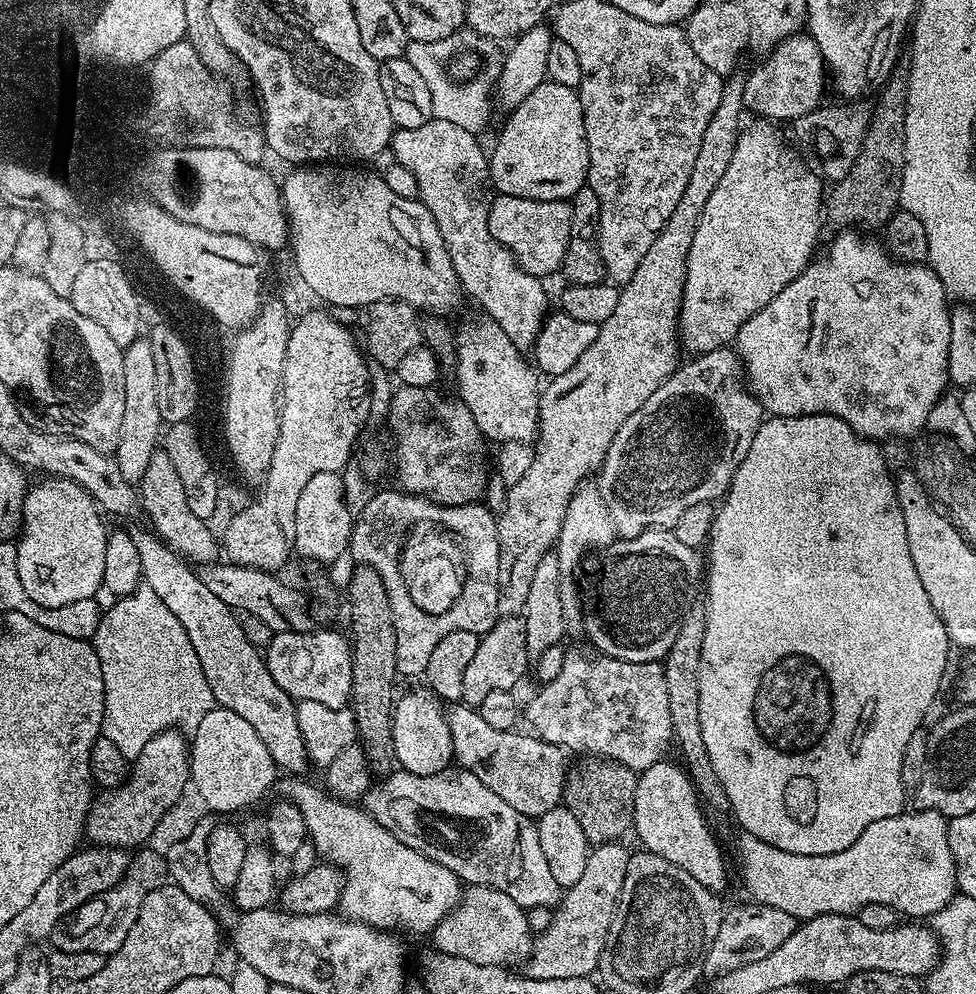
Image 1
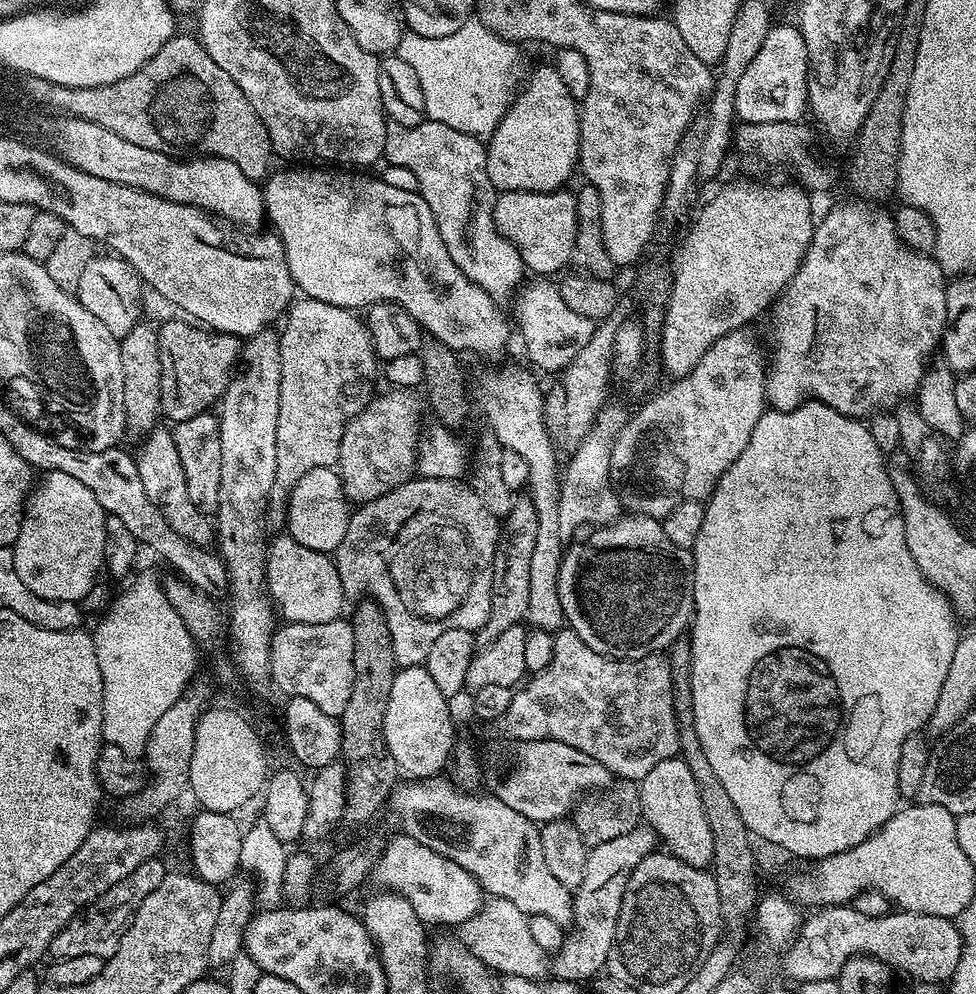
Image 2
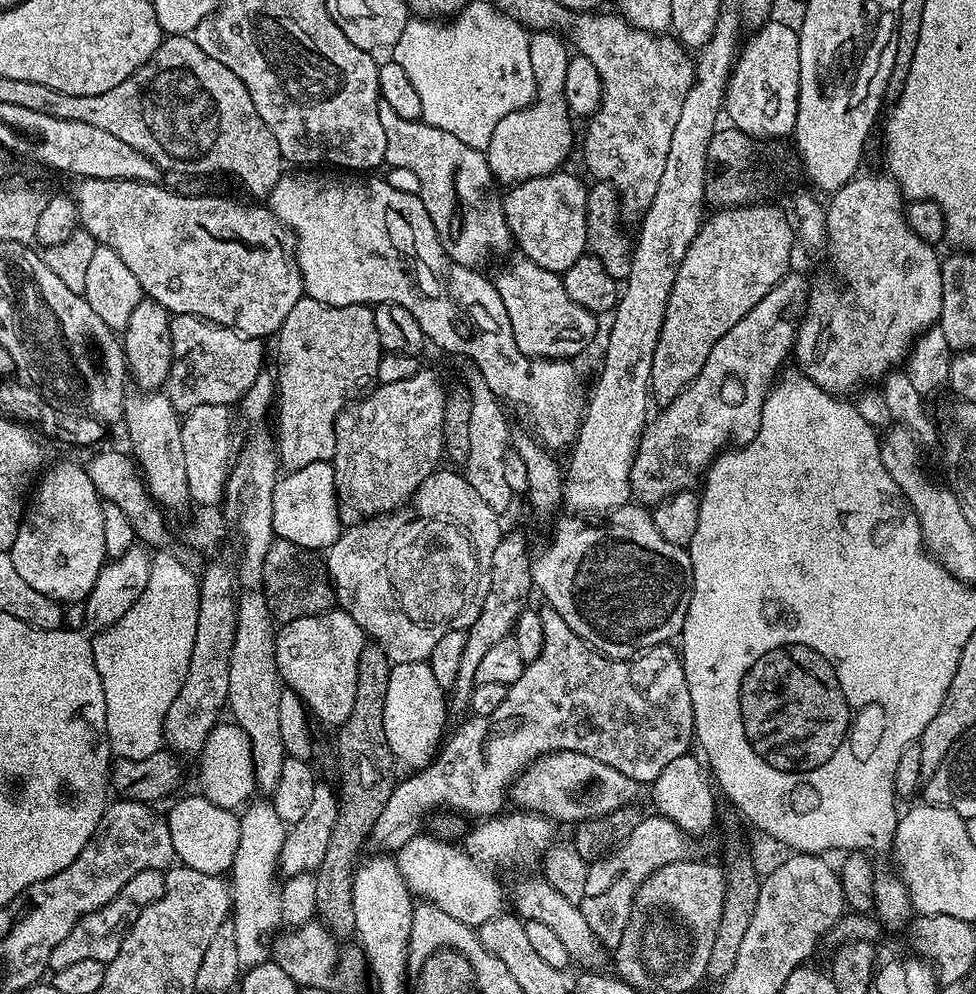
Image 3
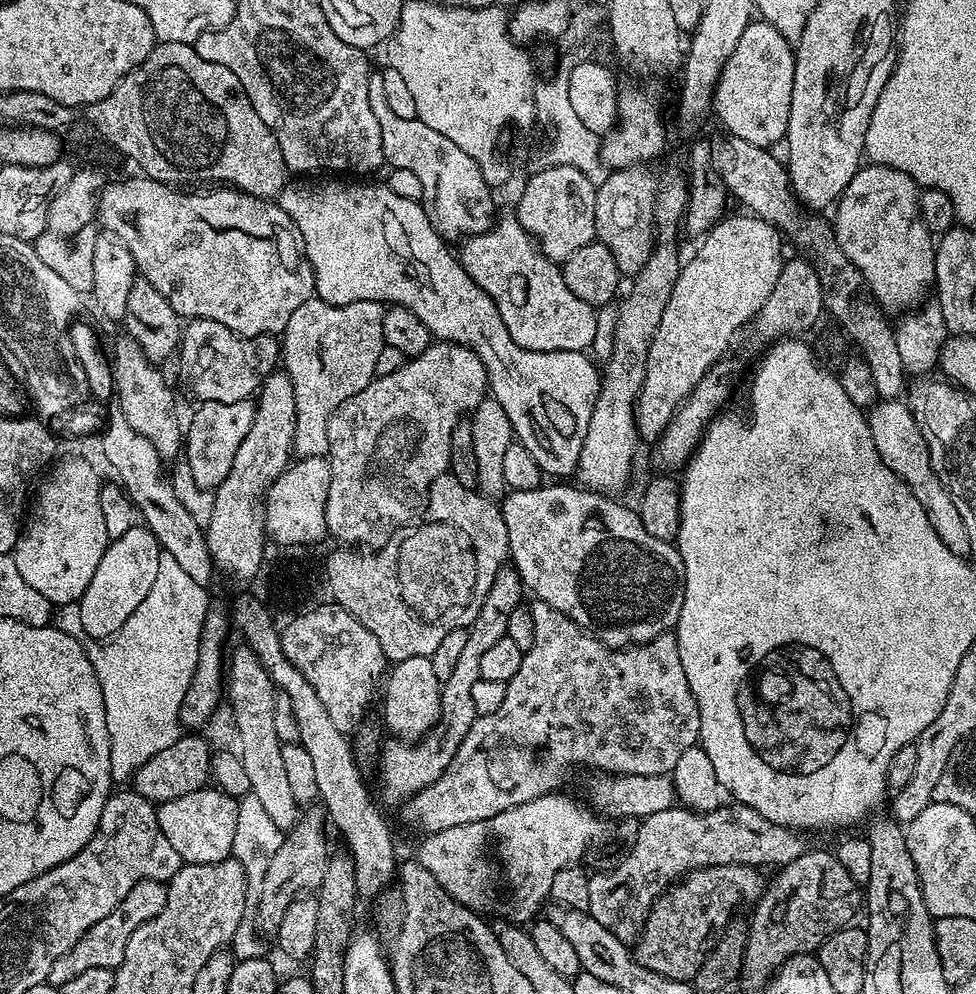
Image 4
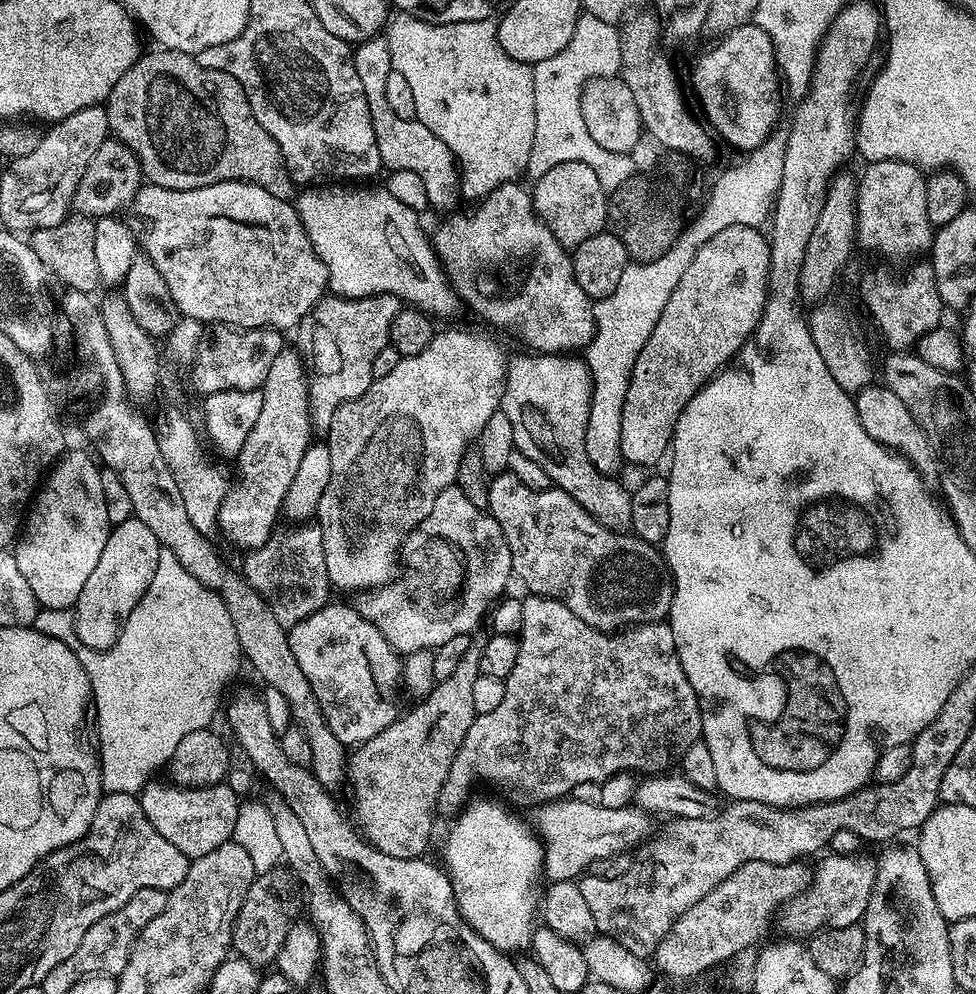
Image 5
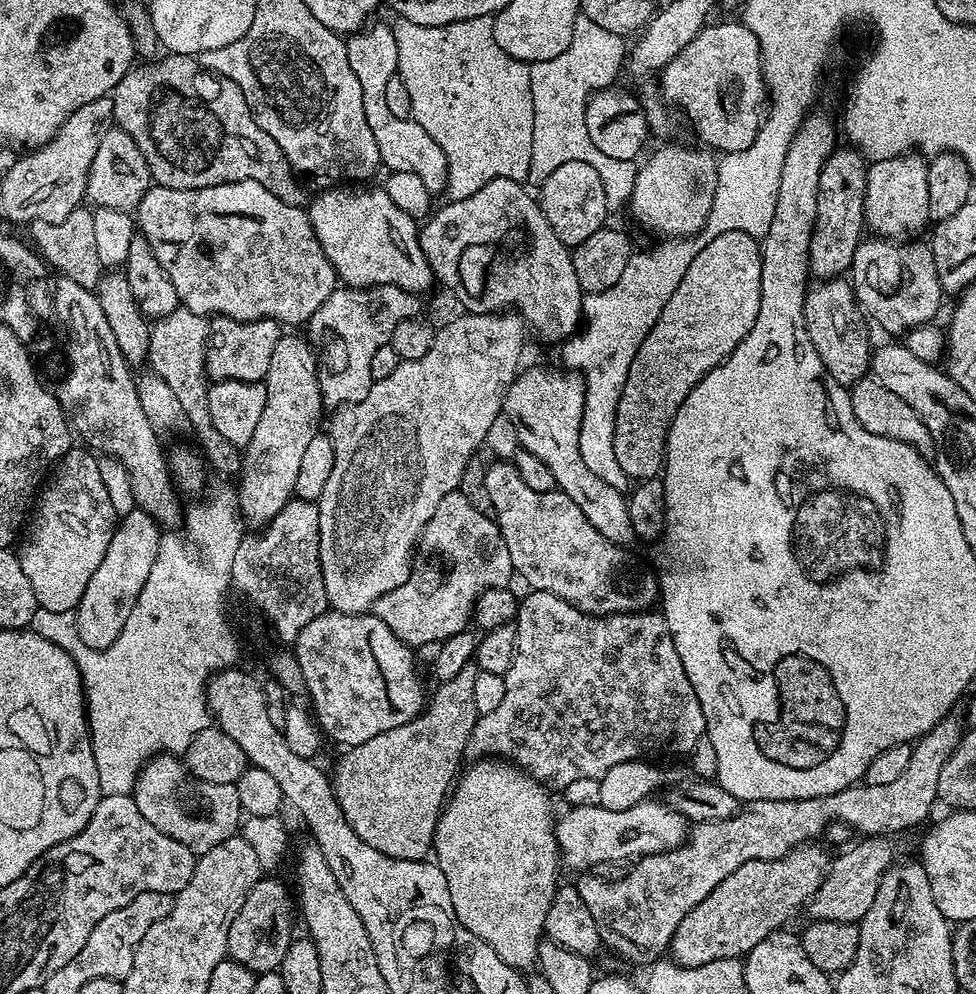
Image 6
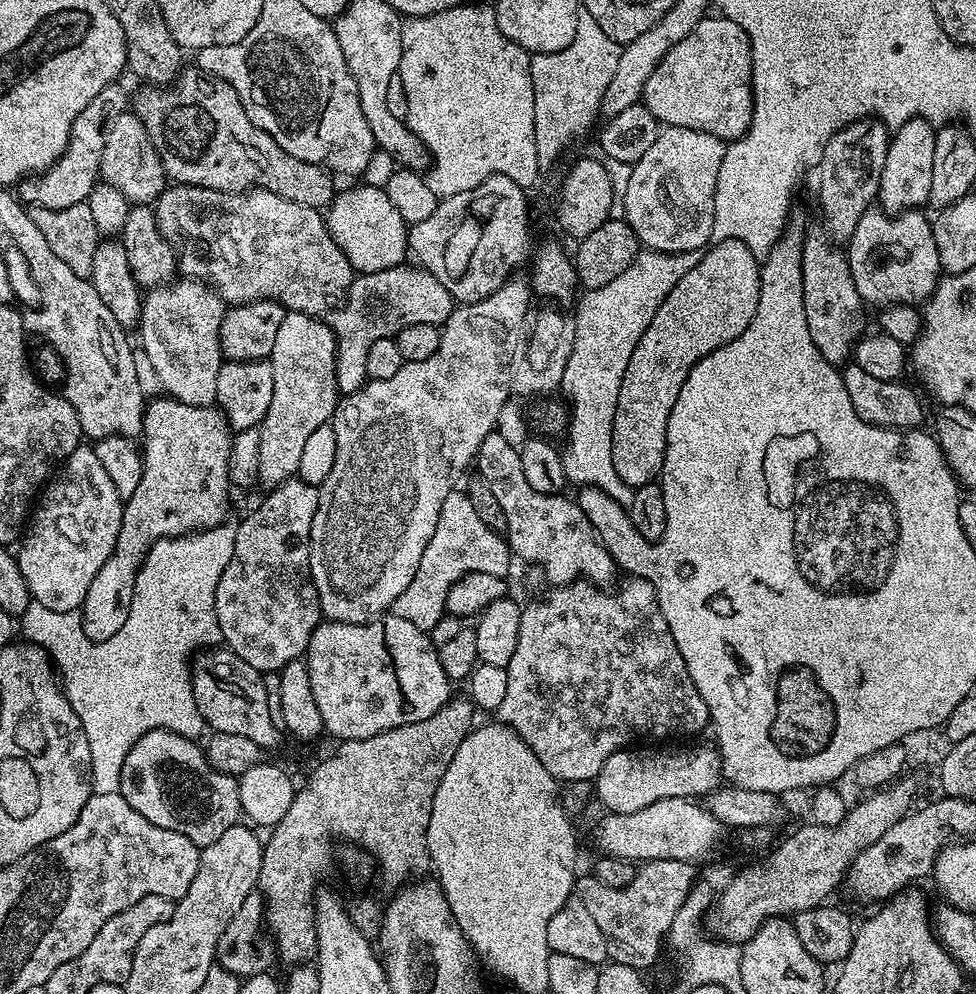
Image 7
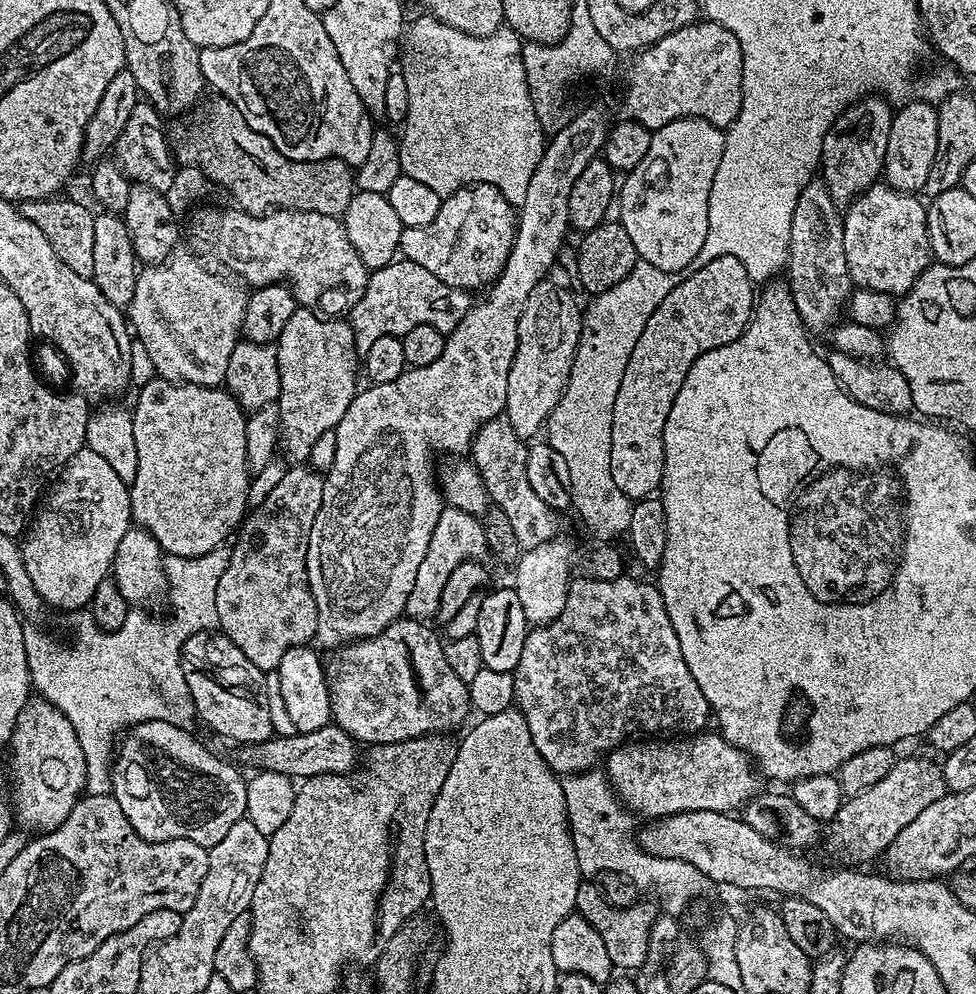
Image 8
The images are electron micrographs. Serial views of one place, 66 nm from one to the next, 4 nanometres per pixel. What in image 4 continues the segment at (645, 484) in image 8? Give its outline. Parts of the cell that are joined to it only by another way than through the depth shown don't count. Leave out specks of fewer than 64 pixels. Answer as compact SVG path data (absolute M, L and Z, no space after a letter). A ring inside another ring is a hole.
M744 214L746 216L725 215L717 220L716 225L699 241L700 249L693 254L692 257L683 261L678 278L674 282L674 290L670 290L670 298L666 302L666 310L662 310L662 318L658 322L658 330L654 330L654 338L650 342L650 350L646 358L646 372L644 381L640 387L640 395L636 398L636 431L641 441L649 440L655 442L660 439L660 435L666 430L666 426L674 418L674 414L680 409L680 405L688 399L688 395L694 390L694 386L698 386L698 382L702 382L702 378L708 373L717 362L725 359L728 347L732 344L732 339L736 336L736 331L740 327L751 325L752 319L758 314L758 310L762 308L766 302L766 298L770 298L770 290L774 290L774 282L778 282L778 274L782 267L782 255L780 256L780 236L782 232L779 227L768 224L762 218L753 214Z

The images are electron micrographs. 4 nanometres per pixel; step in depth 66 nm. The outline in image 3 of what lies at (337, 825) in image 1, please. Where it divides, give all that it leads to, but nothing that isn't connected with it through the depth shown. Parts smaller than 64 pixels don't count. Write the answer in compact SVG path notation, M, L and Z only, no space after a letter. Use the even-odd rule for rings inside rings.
M512 810L509 816L504 815L497 814L477 823L480 825L463 837L464 848L432 834L410 838L394 856L408 889L421 901L438 905L446 914L471 928L479 929L481 924L501 915L505 911L504 888L496 877L496 867L499 864L532 864L535 860L537 863L554 842L553 821L549 817L523 810Z

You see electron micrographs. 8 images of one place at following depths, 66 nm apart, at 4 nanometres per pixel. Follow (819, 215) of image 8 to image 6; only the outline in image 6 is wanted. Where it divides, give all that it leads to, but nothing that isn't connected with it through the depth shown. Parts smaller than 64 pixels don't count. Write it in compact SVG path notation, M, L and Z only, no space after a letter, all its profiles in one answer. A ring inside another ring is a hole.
M833 278L813 283L805 293L803 318L814 350L818 351L823 366L839 385L850 388L869 373L872 345L866 314L847 279Z

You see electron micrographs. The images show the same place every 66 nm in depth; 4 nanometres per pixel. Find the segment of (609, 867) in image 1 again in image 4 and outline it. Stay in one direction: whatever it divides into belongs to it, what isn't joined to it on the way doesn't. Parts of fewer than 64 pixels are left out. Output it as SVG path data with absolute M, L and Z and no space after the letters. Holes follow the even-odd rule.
M735 802L715 808L713 812L693 812L683 806L673 806L643 817L639 824L636 840L631 841L630 854L622 863L609 872L588 876L588 915L602 922L610 934L629 946L635 945L640 937L656 897L667 892L689 872L719 864L783 866L794 862L794 858L810 848L797 829L778 826L762 818L758 810Z

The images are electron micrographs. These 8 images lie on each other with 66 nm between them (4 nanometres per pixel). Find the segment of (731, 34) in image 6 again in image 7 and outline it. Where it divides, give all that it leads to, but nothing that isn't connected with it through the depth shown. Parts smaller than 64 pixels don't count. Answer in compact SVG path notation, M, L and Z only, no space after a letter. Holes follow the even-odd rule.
M709 14L668 51L666 58L658 62L654 74L646 78L642 103L661 125L686 127L704 131L731 142L744 136L752 121L752 47L746 30L738 22L730 22L719 14Z

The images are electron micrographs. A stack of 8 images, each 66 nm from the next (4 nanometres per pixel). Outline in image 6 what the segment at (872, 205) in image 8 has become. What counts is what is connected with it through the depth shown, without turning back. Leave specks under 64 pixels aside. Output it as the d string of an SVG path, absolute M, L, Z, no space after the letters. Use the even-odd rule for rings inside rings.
M864 238L854 250L850 269L853 294L864 312L872 320L876 319L881 330L889 332L892 338L907 334L912 328L933 323L940 312L940 303L946 299L944 287L938 282L934 254L931 247L922 241L920 238L907 242Z

